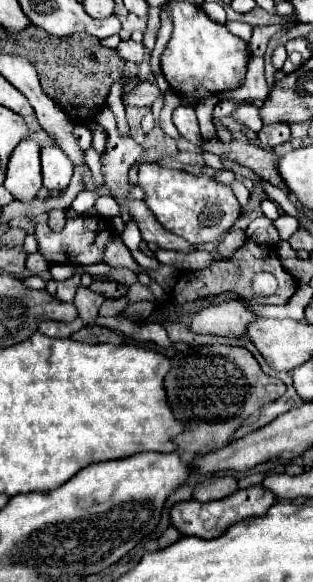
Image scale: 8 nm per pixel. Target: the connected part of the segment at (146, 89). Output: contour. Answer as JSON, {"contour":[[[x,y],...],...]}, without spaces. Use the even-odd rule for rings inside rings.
{"contour":[[[139,83],[137,87],[133,87],[133,91],[125,97],[125,105],[153,105],[159,97],[163,97],[163,93],[159,91],[157,85],[153,83]]]}

